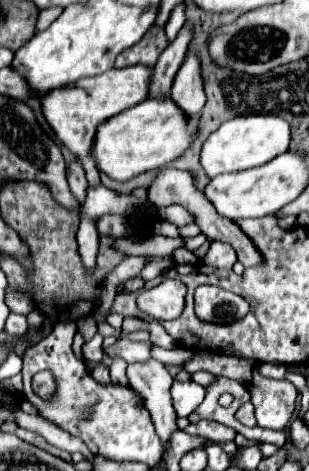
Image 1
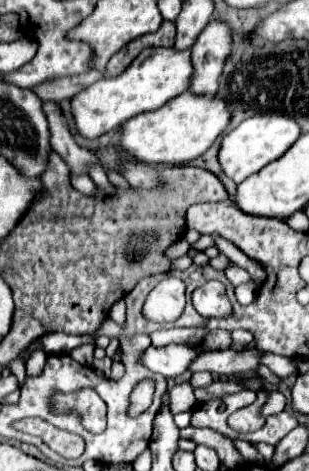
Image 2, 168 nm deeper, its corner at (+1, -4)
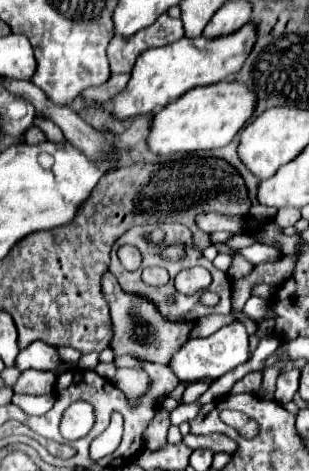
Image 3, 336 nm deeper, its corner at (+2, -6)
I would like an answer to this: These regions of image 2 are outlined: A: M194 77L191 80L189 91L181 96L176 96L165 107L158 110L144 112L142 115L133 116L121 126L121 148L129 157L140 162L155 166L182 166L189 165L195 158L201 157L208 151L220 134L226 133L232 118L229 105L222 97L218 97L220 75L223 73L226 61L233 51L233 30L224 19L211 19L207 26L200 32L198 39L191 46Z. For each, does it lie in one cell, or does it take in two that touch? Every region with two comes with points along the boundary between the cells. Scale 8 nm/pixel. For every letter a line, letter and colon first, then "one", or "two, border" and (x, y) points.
A: two, border (189, 91), (203, 93), (216, 95)

